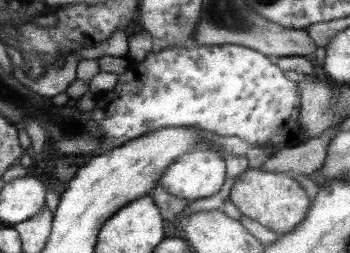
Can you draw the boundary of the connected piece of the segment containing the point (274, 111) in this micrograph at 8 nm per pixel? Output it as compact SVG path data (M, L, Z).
M223 44L189 49L173 47L147 54L139 65L130 65L126 73L119 76L112 91L96 94L96 107L89 113L103 130L102 149L99 153L121 147L139 138L151 129L167 127L197 127L213 131L219 136L237 136L253 146L266 147L273 154L283 149L295 149L310 140L307 130L299 124L301 97L298 83L289 81L277 64L273 65L266 54L250 46Z

